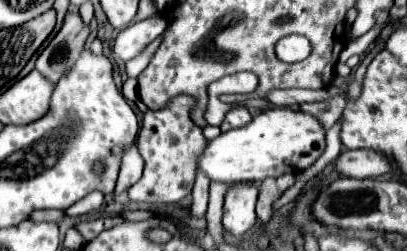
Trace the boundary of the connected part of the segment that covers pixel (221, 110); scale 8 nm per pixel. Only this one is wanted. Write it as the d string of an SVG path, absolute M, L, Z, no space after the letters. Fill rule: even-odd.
M216 96L210 98L210 104L208 104L208 110L206 110L206 120L208 124L212 126L220 126L226 112L230 112L232 108L238 108L238 104L226 104L226 102L220 102Z

